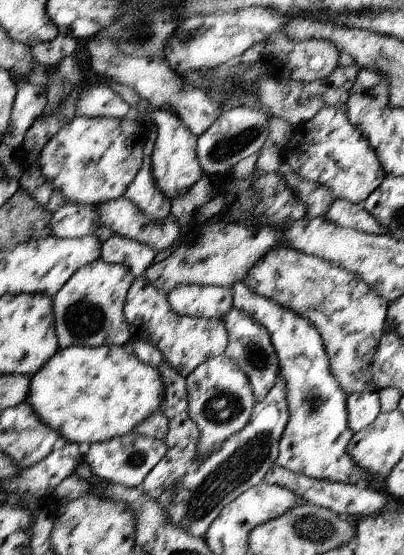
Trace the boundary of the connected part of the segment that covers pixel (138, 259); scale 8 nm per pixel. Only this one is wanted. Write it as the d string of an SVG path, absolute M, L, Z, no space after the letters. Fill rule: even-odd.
M113 234L102 243L100 259L110 264L125 265L136 278L153 263L157 252L145 243Z

